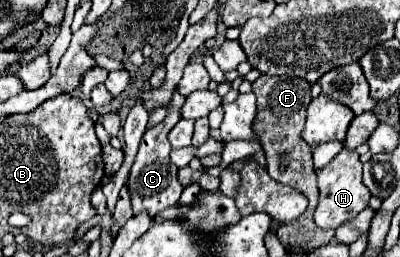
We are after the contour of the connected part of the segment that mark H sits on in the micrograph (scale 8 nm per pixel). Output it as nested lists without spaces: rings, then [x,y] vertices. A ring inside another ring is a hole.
[[[340,150],[332,162],[316,172],[318,174],[318,188],[320,188],[320,198],[318,198],[318,206],[314,212],[314,222],[316,226],[324,228],[324,230],[336,230],[342,224],[354,220],[366,206],[368,200],[372,198],[370,190],[366,188],[366,184],[362,182],[362,162],[356,150]]]

